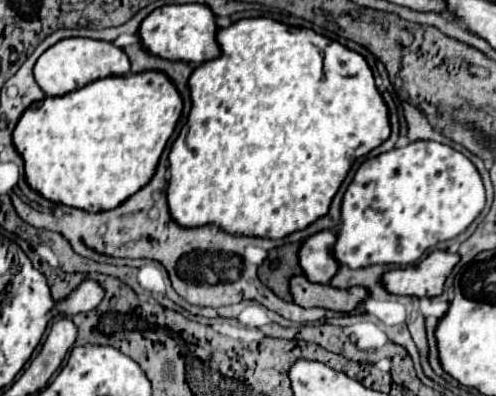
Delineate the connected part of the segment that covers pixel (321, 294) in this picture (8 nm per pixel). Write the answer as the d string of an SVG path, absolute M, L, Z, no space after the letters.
M294 276L290 280L290 292L294 302L302 308L318 306L336 312L352 312L368 296L366 288L356 286L348 290L338 290L330 284L314 284L306 276Z

